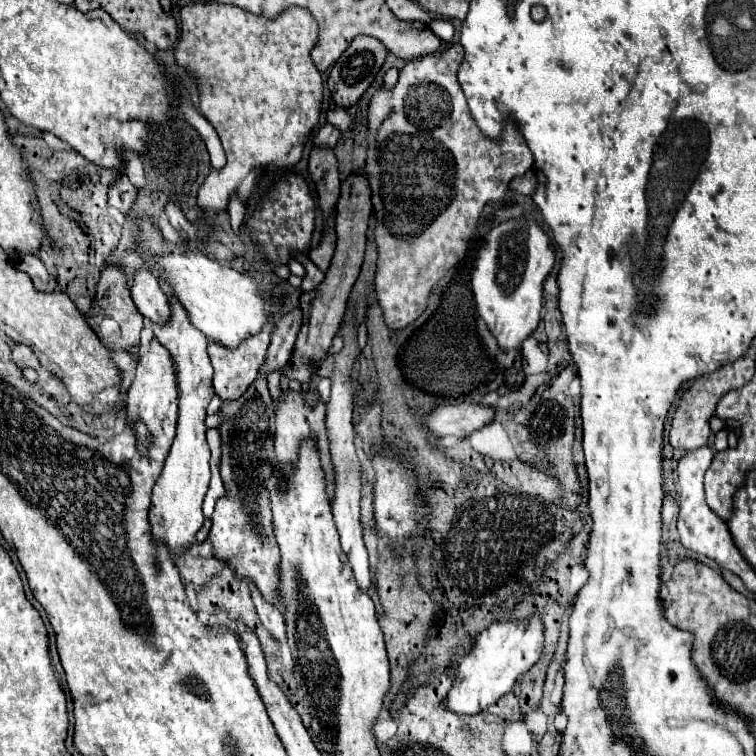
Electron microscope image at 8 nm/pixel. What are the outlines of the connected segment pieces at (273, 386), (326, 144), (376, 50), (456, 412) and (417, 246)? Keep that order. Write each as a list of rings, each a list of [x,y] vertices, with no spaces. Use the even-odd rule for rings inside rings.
[[[282,367],[280,371],[274,371],[274,373],[271,373],[268,376],[268,388],[275,404],[278,404],[277,399],[282,394],[280,388],[280,379],[282,377],[282,371],[284,371],[284,367]]]
[[[326,123],[316,135],[314,135],[314,147],[318,149],[334,149],[338,143],[338,129],[330,123]]]
[[[356,37],[348,49],[342,53],[342,57],[334,63],[332,71],[330,71],[330,77],[328,77],[328,87],[332,91],[332,99],[340,105],[340,107],[350,107],[354,105],[362,93],[370,87],[370,83],[374,81],[376,73],[380,71],[384,59],[388,55],[388,49],[374,37]]]
[[[454,403],[454,405],[438,405],[426,425],[428,429],[438,435],[456,435],[468,437],[474,431],[484,429],[494,421],[494,409],[480,405],[480,403]]]
[[[450,43],[448,53],[412,59],[400,69],[400,79],[392,89],[382,85],[368,103],[370,147],[364,169],[368,173],[366,177],[372,191],[372,211],[376,215],[376,293],[386,323],[392,329],[402,329],[420,317],[420,313],[426,309],[432,287],[454,265],[464,261],[476,235],[478,217],[484,205],[504,197],[508,183],[516,175],[524,175],[534,163],[532,153],[528,151],[528,145],[516,131],[514,123],[508,123],[502,141],[490,141],[474,125],[456,77],[462,59],[464,49],[460,43]]]

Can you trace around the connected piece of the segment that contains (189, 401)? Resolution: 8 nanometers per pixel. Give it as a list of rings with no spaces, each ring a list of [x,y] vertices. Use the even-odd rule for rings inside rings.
[[[168,290],[171,315],[170,321],[164,325],[152,323],[154,337],[172,353],[178,373],[178,387],[180,387],[180,403],[178,403],[178,427],[176,437],[170,447],[170,453],[164,461],[164,469],[160,479],[152,491],[152,505],[150,505],[150,525],[152,525],[152,539],[156,545],[166,545],[172,557],[178,557],[180,551],[186,551],[196,541],[196,533],[204,523],[202,515],[202,499],[208,491],[210,483],[210,449],[206,443],[206,407],[214,395],[212,387],[212,365],[208,359],[208,337],[198,331],[188,311],[180,305],[176,295]]]

